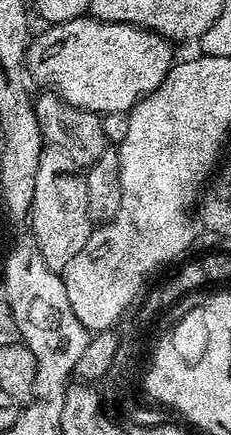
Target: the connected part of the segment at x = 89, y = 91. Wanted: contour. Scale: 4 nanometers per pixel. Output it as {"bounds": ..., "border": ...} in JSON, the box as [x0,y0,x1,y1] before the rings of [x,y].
{"bounds":[24,16,171,116],"border":[[[83,16],[67,22],[56,22],[45,27],[46,31],[26,48],[24,69],[47,91],[56,92],[68,104],[105,116],[110,113],[127,113],[138,103],[139,98],[152,93],[166,79],[170,71],[171,43],[150,30],[119,22],[100,22],[93,16]]]}

